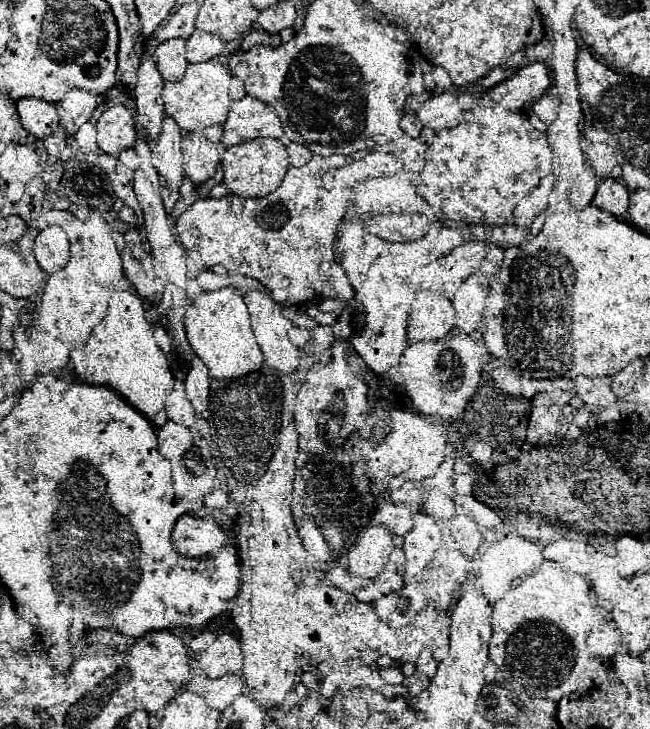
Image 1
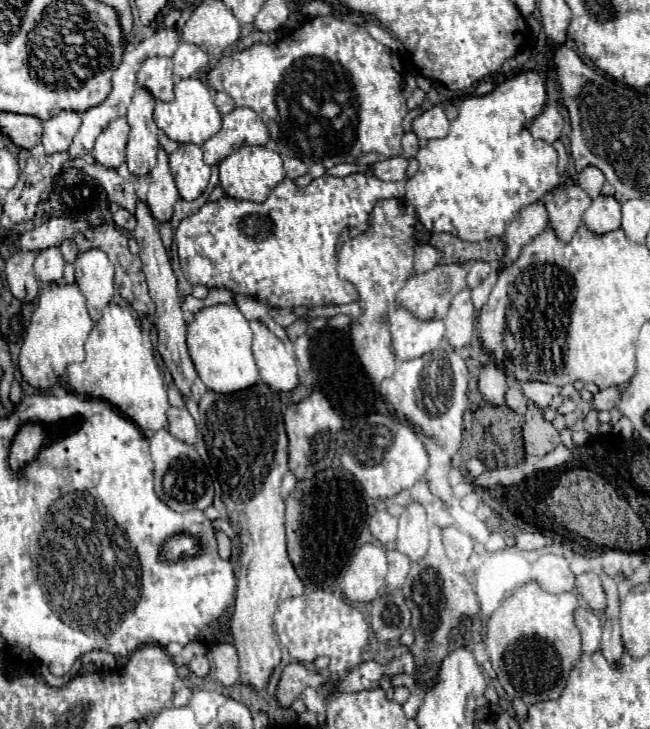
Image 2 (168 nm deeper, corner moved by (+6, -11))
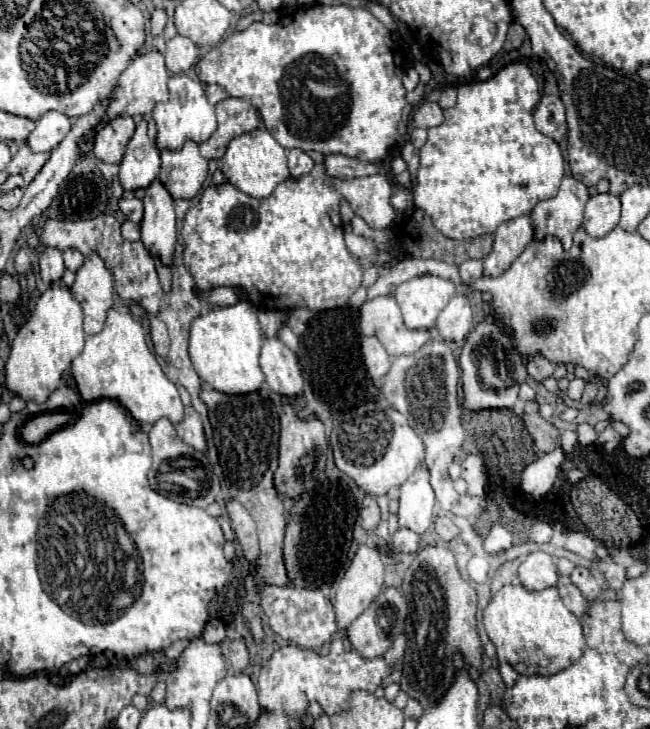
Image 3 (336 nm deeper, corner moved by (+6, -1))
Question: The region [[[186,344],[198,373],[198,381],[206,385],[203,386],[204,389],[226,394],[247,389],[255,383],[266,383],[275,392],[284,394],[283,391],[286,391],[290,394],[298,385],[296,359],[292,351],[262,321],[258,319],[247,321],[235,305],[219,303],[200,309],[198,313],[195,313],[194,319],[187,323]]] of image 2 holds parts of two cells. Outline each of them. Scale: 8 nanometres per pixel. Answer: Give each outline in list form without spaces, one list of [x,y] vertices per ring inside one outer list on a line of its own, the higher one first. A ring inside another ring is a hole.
[[[219,303],[218,305],[211,305],[211,307],[204,307],[198,313],[195,313],[194,319],[187,323],[187,348],[194,362],[194,366],[198,373],[198,381],[204,383],[204,389],[214,391],[220,394],[234,393],[253,386],[255,383],[264,383],[260,379],[260,371],[256,365],[251,343],[253,341],[253,333],[249,327],[249,321],[245,319],[242,312],[239,311],[235,305],[228,305],[227,303]]]
[[[250,320],[249,327],[253,333],[251,349],[260,379],[275,392],[290,394],[298,385],[296,359],[292,351],[262,321]]]

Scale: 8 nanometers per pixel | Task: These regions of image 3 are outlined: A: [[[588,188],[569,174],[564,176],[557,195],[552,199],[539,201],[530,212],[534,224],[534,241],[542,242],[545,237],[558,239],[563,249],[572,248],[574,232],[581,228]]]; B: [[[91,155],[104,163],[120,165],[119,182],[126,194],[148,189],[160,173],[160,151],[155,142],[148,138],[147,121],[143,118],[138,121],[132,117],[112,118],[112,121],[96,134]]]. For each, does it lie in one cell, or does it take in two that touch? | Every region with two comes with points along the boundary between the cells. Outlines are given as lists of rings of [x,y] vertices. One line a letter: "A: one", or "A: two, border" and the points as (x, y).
A: one
B: two, border (137, 121), (133, 135), (125, 146), (119, 164)

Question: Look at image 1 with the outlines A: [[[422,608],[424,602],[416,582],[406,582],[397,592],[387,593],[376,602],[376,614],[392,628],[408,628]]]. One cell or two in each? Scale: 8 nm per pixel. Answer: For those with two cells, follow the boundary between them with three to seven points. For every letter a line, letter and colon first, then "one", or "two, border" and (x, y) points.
A: one

